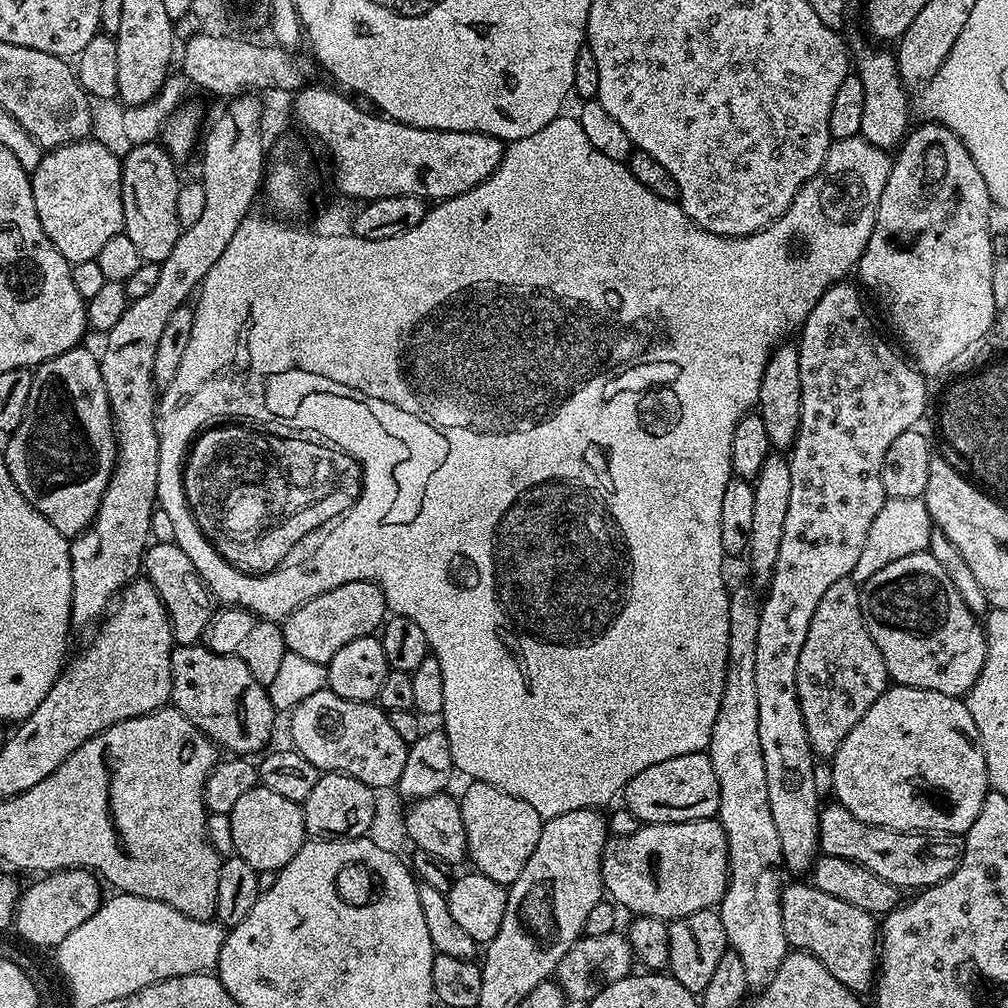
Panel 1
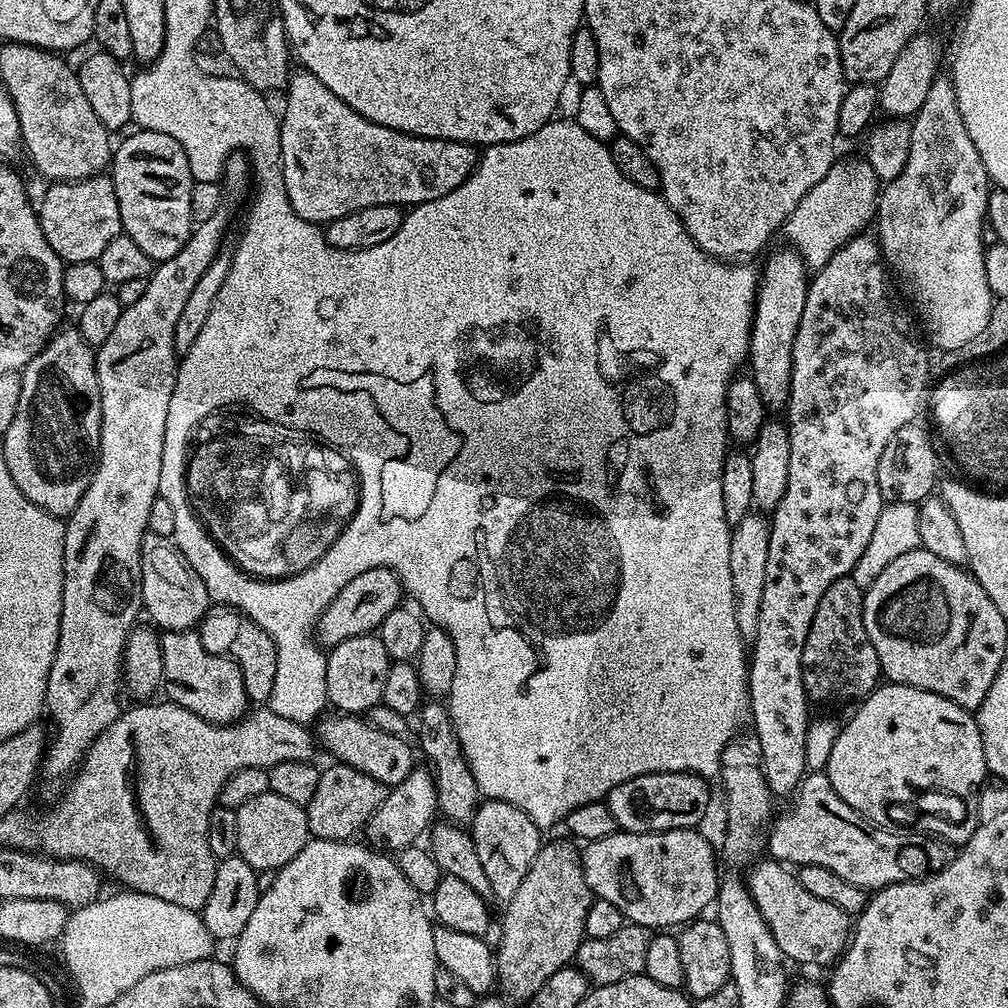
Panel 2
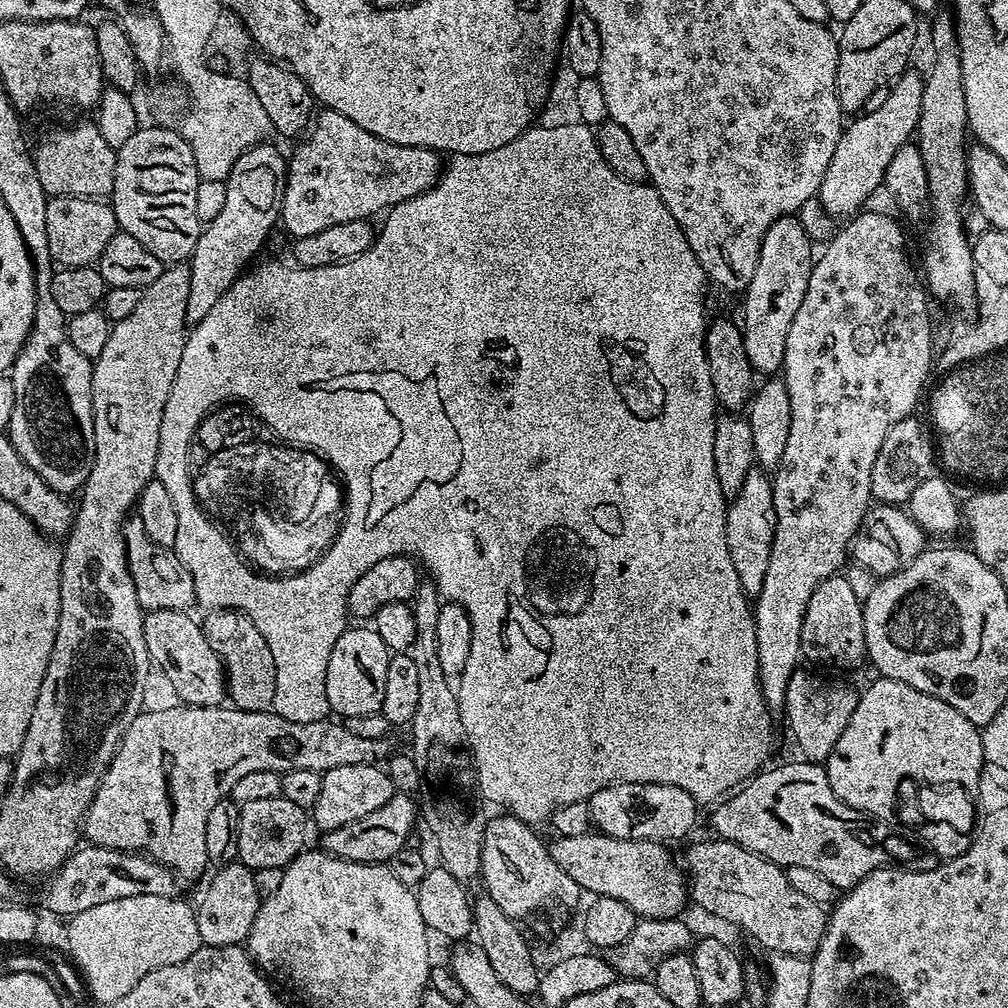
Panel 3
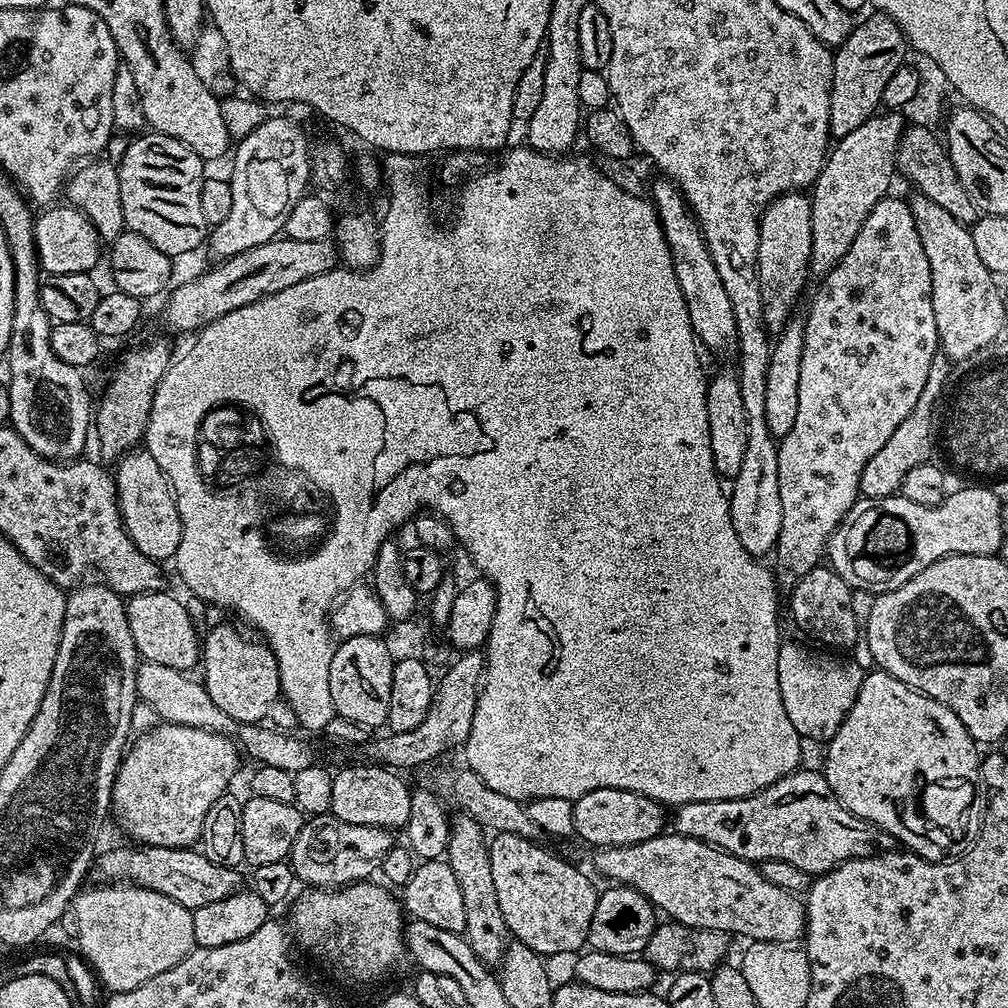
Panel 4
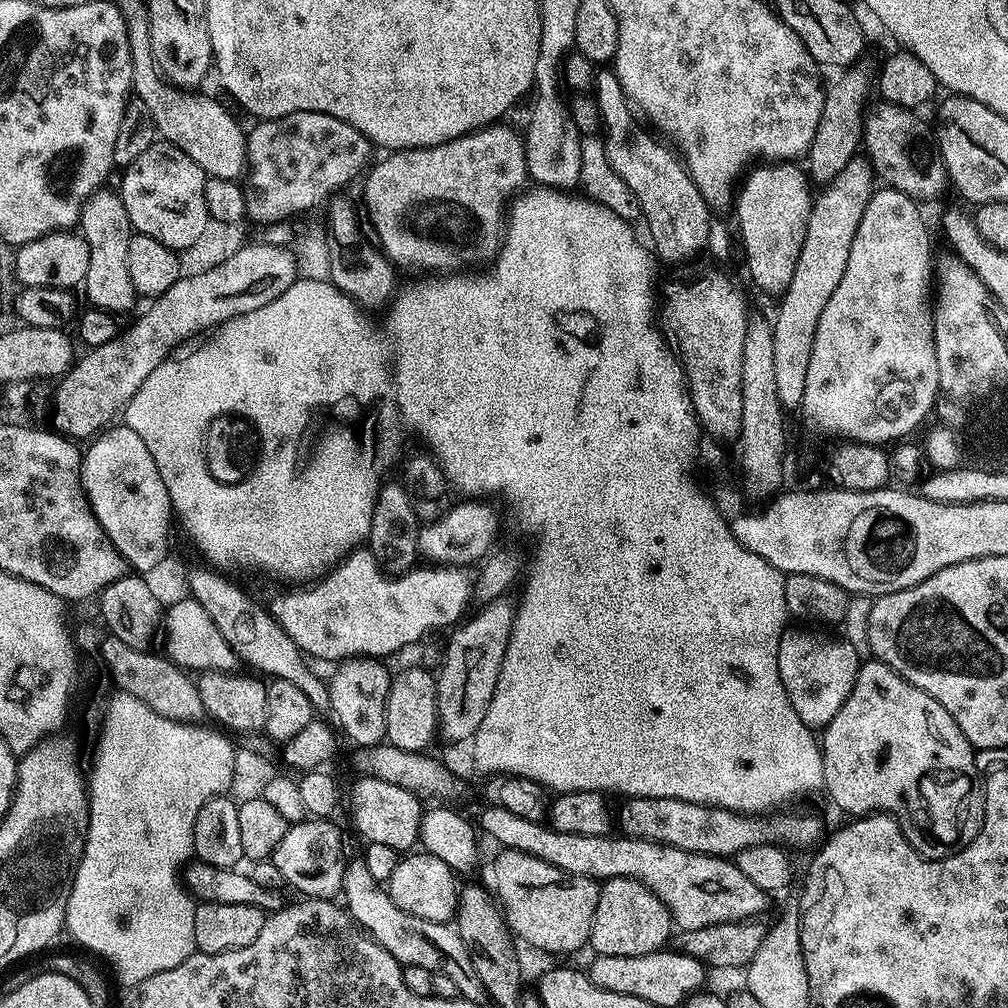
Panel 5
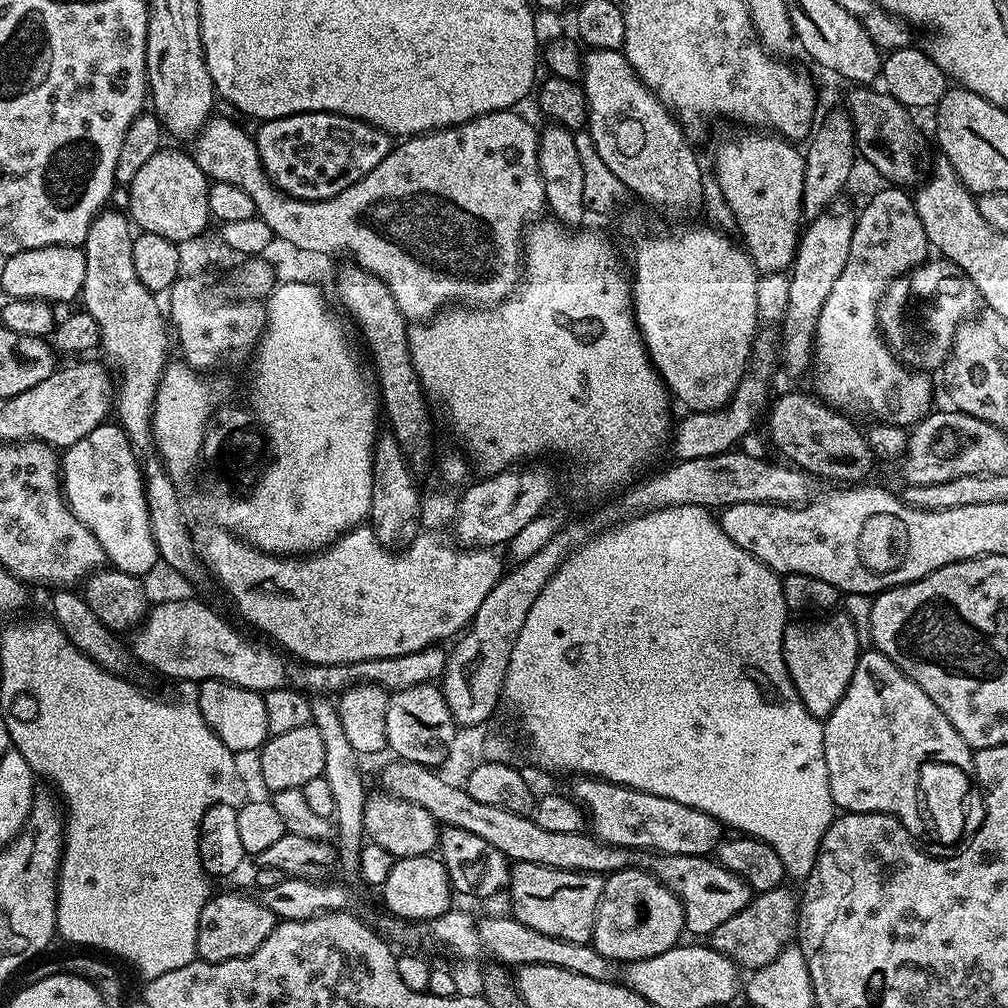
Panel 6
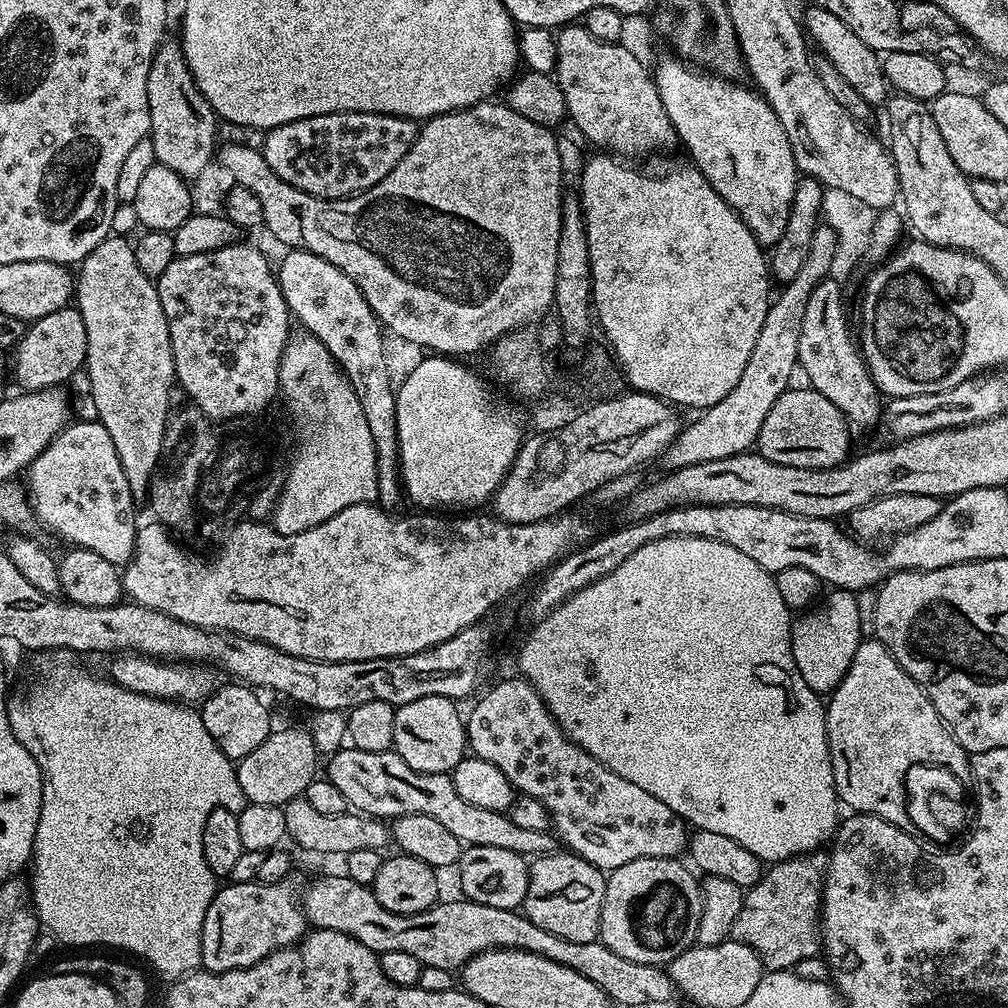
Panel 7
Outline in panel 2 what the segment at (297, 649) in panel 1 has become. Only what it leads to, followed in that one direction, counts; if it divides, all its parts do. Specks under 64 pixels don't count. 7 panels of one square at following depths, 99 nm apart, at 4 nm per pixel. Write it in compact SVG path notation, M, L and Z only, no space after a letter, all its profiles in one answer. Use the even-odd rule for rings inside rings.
M389 568L362 570L358 578L353 578L352 581L346 582L346 586L342 586L334 602L330 602L330 606L326 606L326 610L321 614L314 629L314 639L317 645L321 649L330 650L346 642L346 638L358 638L375 633L386 618L386 614L401 607L404 595L405 590L400 585L400 579Z

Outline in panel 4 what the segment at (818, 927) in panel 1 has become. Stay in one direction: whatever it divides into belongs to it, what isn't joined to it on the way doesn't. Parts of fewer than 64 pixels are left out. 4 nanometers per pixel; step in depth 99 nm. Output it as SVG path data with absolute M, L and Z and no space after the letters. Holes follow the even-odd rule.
M679 834L668 835L646 838L646 842L641 844L595 849L591 853L592 864L608 882L637 888L651 902L653 908L661 913L668 912L669 921L685 924L688 928L709 928L727 932L733 937L745 936L745 941L748 942L765 940L790 944L799 941L799 936L801 939L805 935L806 908L801 897L782 890L782 886L774 886L774 882L768 882L753 861L723 852L721 848L702 842L698 838Z

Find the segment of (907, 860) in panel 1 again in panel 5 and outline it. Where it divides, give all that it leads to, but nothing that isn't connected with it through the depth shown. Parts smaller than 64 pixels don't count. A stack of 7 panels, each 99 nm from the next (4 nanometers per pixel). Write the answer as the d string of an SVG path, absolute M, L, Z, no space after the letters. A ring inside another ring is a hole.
M633 796L623 803L624 809L618 812L618 828L620 824L619 831L623 835L633 836L636 840L669 844L678 850L701 852L707 856L732 858L744 848L765 842L787 846L789 849L808 848L816 839L821 839L820 820L816 816L769 815L767 818L757 818L752 814L731 812L728 808L710 808L707 804L682 802L678 798Z

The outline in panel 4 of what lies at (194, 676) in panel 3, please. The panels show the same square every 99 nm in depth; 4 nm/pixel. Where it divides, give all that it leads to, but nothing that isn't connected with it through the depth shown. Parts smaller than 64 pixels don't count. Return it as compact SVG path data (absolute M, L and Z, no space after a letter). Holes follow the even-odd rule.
M168 590L159 592L143 592L137 596L129 596L126 600L130 634L134 638L134 646L147 662L158 662L162 666L170 666L179 672L191 673L192 667L202 660L202 636L196 633L196 624L190 613L184 609L180 600L175 600Z

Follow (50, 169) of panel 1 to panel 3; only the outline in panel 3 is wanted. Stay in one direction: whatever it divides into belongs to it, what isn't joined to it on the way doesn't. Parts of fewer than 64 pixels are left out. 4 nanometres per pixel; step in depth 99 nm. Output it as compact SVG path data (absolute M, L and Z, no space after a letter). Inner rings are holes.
M54 196L46 206L46 234L50 241L50 254L57 265L66 268L95 265L117 230L116 215L111 203L103 199Z

